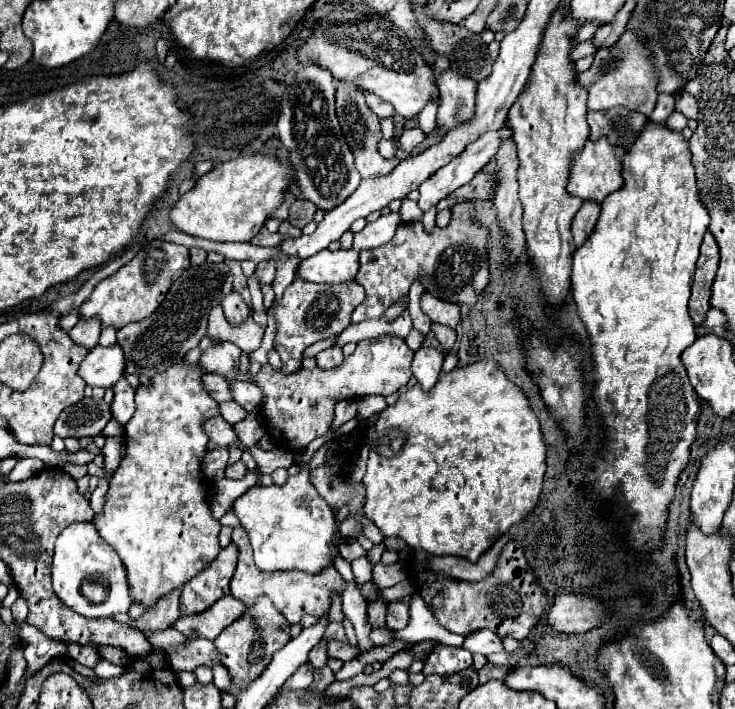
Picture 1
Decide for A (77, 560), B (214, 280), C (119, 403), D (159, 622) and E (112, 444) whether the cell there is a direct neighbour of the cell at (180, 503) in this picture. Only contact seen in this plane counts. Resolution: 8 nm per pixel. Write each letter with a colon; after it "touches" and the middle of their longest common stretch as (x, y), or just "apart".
A: touches (117, 556)
B: touches (167, 369)
C: touches (135, 407)
D: touches (163, 597)
E: touches (123, 455)

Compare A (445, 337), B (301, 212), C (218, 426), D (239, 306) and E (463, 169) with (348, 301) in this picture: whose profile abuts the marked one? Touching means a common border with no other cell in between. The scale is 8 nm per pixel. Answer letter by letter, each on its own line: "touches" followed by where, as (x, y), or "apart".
A: apart
B: apart
C: apart
D: apart
E: apart

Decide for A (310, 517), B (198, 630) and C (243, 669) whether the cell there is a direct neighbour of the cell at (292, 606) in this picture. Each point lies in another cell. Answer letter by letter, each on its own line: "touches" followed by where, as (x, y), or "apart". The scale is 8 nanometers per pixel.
A: touches (275, 570)
B: touches (238, 599)
C: touches (273, 606)

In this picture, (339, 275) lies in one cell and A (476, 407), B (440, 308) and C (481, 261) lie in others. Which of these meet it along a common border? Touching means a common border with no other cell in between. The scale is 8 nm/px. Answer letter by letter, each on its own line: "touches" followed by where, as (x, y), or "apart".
A: apart
B: apart
C: touches (358, 265)

